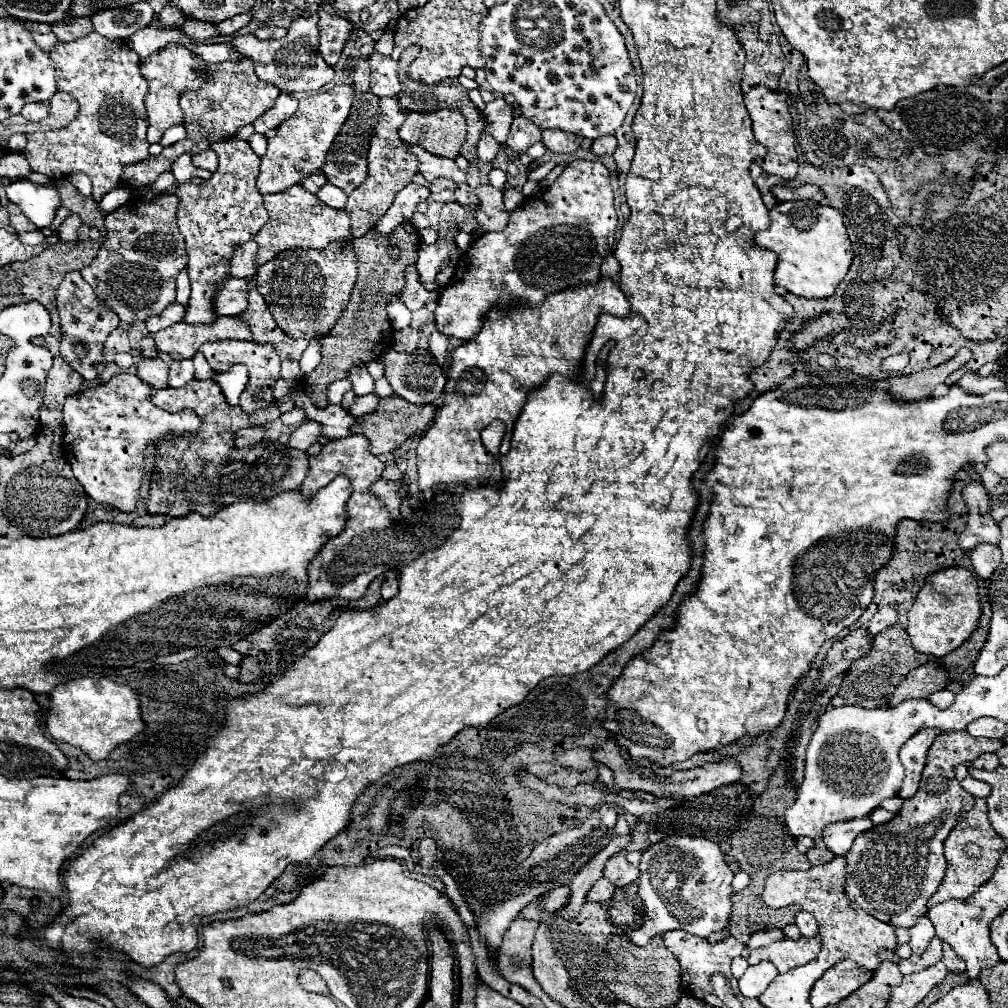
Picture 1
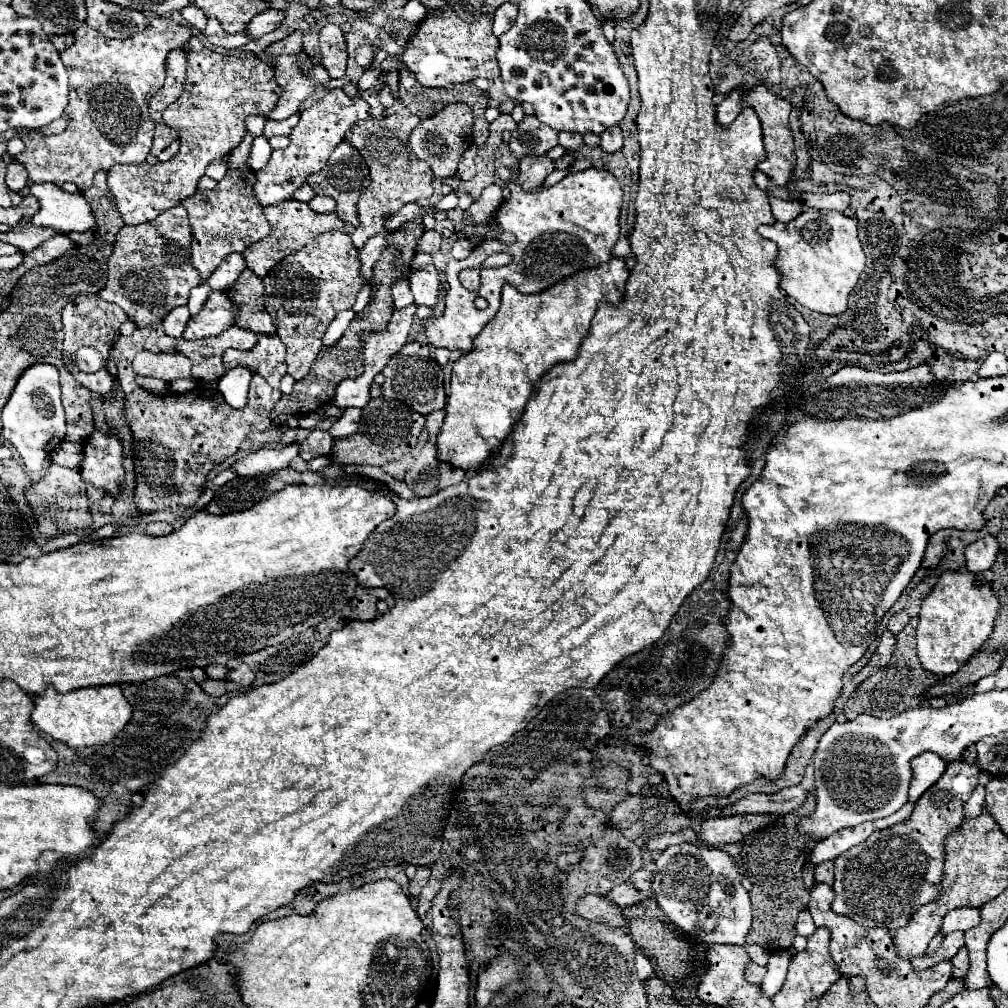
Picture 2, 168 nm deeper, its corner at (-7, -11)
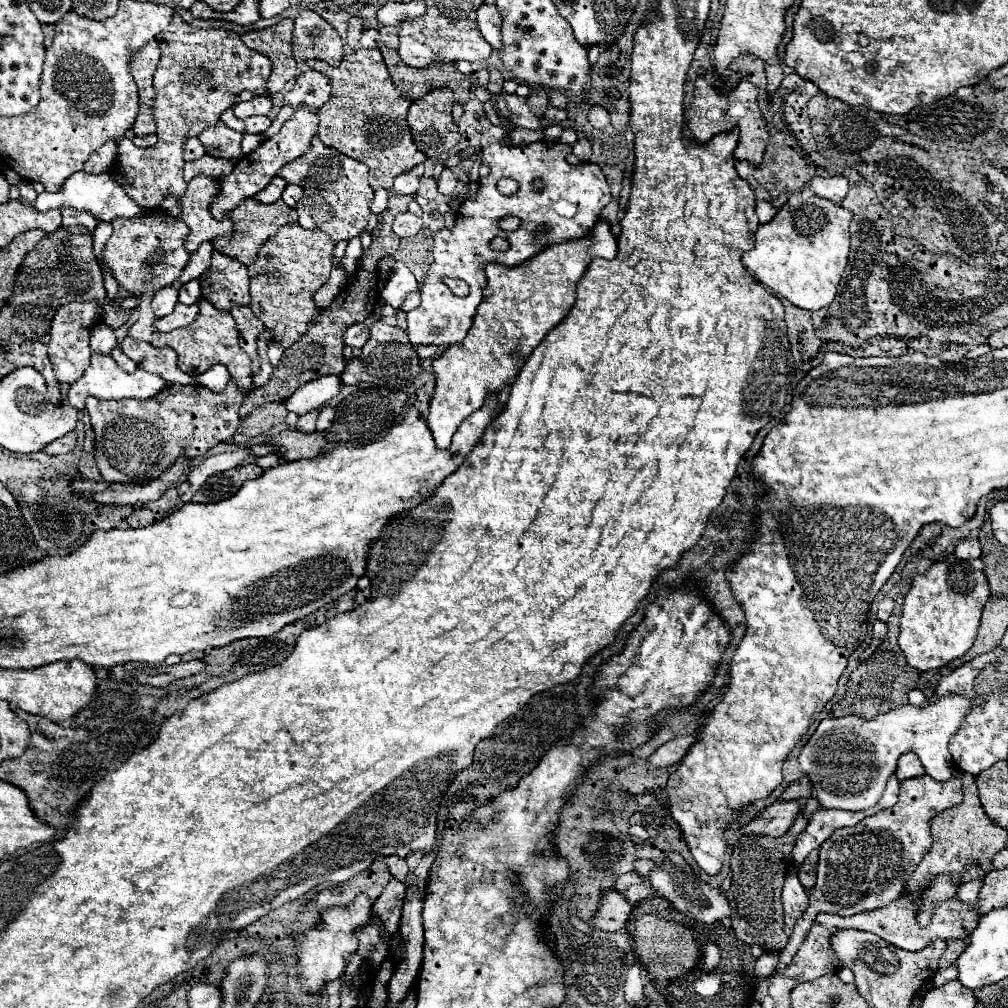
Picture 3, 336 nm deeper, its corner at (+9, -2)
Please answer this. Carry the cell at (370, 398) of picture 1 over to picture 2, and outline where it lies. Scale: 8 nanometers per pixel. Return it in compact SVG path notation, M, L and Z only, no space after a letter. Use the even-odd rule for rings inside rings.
M348 407L344 409L344 415L332 425L330 435L332 437L348 437L354 435L360 429L360 419L362 419L362 409L360 407Z

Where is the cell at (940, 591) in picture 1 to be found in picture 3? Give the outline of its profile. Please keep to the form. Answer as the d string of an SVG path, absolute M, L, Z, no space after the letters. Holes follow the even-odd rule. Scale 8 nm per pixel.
M966 560L936 562L924 574L918 574L904 600L898 638L908 666L918 672L928 672L964 656L974 644L988 596L990 590L984 572L972 568Z

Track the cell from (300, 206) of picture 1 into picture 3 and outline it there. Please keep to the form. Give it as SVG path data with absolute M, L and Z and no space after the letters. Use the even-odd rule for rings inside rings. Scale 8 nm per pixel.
M248 198L248 200L240 202L240 204L230 212L230 218L232 218L232 224L234 224L234 226L232 226L232 228L234 228L234 234L232 234L232 236L226 234L226 236L214 238L214 240L212 240L212 246L214 246L214 250L218 250L218 252L222 252L222 254L240 260L244 266L250 266L250 264L254 262L260 244L264 244L270 236L274 236L280 226L298 222L296 210L290 208L290 206L284 206L284 200L278 200L278 202L274 202L274 204L260 204L260 202L256 202L254 198Z

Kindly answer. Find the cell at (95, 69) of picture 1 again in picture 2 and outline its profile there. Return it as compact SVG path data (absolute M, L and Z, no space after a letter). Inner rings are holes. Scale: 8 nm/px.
M148 17L148 27L124 41L106 39L88 25L74 31L74 39L72 47L60 51L60 59L70 75L70 103L66 115L70 115L72 121L62 135L20 137L26 143L26 151L16 155L16 159L26 165L32 183L62 185L64 181L72 181L86 191L92 185L96 171L146 161L154 137L148 99L164 85L168 51L182 49L190 39L190 27L176 25L172 19L164 17Z

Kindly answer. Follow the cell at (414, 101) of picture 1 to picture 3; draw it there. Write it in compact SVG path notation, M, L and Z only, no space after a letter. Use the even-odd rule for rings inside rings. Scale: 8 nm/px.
M380 46L388 72L396 84L396 90L410 98L418 100L426 92L434 88L450 88L454 92L456 102L466 102L470 94L468 76L462 74L454 62L432 62L432 66L424 70L412 70L404 66L400 54L388 46Z

